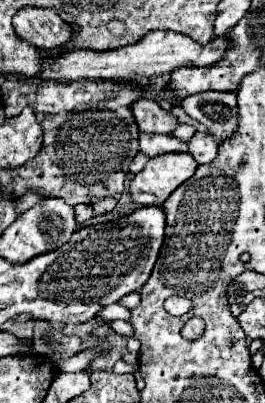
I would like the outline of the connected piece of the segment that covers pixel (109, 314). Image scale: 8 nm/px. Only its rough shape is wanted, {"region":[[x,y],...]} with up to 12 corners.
{"region":[[114,303],[100,309],[96,317],[104,321],[130,319],[130,311]]}

